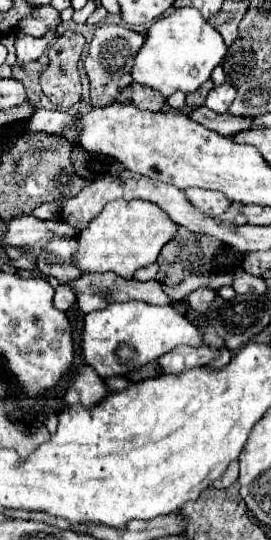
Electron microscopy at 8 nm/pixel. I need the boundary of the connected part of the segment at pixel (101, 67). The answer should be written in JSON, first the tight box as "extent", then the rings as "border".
{"extent":[84,25,166,111],"border":[[[98,25],[90,43],[90,53],[84,61],[86,75],[90,79],[90,99],[92,107],[106,107],[106,105],[116,105],[116,103],[134,103],[138,109],[146,111],[160,111],[164,107],[166,97],[160,95],[158,91],[136,85],[130,77],[130,67],[132,59],[138,53],[140,45],[144,43],[144,35],[128,29],[126,25]]]}

